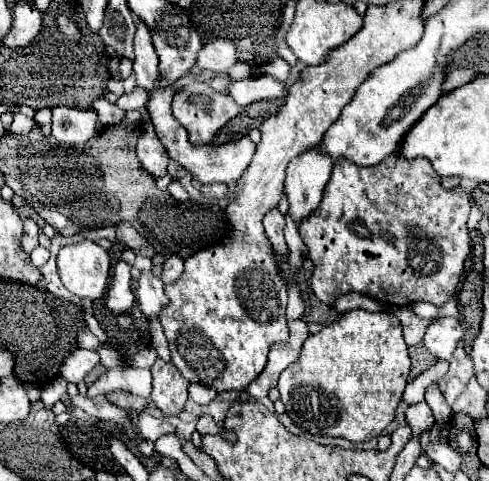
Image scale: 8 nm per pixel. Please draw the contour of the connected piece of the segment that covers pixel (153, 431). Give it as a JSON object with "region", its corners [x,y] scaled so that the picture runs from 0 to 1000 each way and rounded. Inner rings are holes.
{"region":[[[288,859],[284,863],[284,900],[305,913],[305,917],[321,917],[329,904],[342,904],[342,900],[358,900],[358,888],[350,879],[342,879],[337,871],[325,871],[325,867],[313,867],[313,863],[301,863],[301,859]]]}

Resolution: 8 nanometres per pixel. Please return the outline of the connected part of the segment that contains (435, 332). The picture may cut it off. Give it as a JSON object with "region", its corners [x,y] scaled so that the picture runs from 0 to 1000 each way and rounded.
{"region":[[[898,659],[890,663],[869,692],[865,717],[894,742],[894,746],[922,746],[935,713],[947,701],[947,676],[926,659]]]}

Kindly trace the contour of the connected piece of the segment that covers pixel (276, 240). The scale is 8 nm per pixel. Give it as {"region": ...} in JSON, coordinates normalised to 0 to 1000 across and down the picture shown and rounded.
{"region":[[[558,430],[550,439],[550,447],[538,451],[538,468],[542,468],[542,484],[554,501],[554,509],[566,518],[566,522],[583,522],[587,526],[587,509],[583,509],[583,497],[579,497],[579,472],[583,472],[583,451],[575,447],[575,439],[566,430]]]}

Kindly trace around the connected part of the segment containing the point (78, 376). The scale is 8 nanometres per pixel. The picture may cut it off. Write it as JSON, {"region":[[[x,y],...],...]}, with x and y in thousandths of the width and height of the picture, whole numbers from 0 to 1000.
{"region":[[[157,726],[153,734],[145,734],[129,763],[125,763],[125,780],[145,792],[145,796],[166,796],[174,788],[174,780],[194,763],[202,759],[207,746],[202,746],[202,734],[198,730],[178,730],[178,726]]]}

